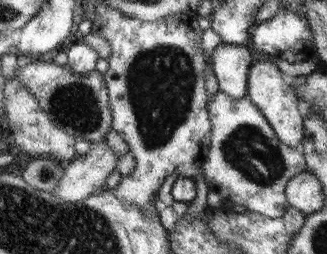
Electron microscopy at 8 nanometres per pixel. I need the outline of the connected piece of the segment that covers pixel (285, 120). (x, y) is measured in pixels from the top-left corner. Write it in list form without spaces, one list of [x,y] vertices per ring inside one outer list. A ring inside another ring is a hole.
[[[264,57],[250,67],[246,96],[262,111],[268,124],[272,125],[272,129],[274,129],[283,145],[299,148],[302,137],[305,136],[305,130],[298,95],[296,95],[294,87],[290,85],[290,81],[284,77],[274,61],[273,58]]]

